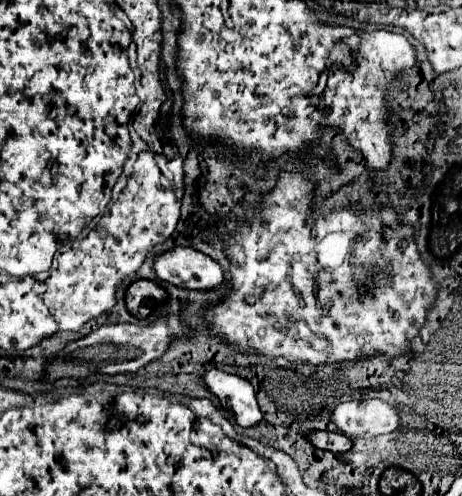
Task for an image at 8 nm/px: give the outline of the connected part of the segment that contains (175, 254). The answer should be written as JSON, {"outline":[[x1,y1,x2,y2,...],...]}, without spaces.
{"outline":[[175,246,159,254,153,262,153,270,159,282,189,290,209,290,223,282,221,266,207,254,187,246]]}

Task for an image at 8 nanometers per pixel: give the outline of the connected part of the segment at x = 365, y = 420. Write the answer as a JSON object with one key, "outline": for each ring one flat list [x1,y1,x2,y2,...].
{"outline":[[383,400,343,402,333,410,333,422,349,438,391,434,401,426,399,410]]}

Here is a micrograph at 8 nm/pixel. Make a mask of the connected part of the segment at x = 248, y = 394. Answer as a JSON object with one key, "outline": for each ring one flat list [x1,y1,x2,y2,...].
{"outline":[[211,368,203,374,203,380,207,388,219,398,221,406,235,414,235,422,241,428,257,426,263,420,263,414,255,398,255,390,245,378]]}

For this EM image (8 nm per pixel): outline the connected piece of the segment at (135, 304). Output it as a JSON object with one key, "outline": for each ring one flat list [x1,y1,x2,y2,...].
{"outline":[[135,280,125,290,125,304,129,314,143,320,151,314,155,306,159,306,167,298,167,292,153,280]]}

